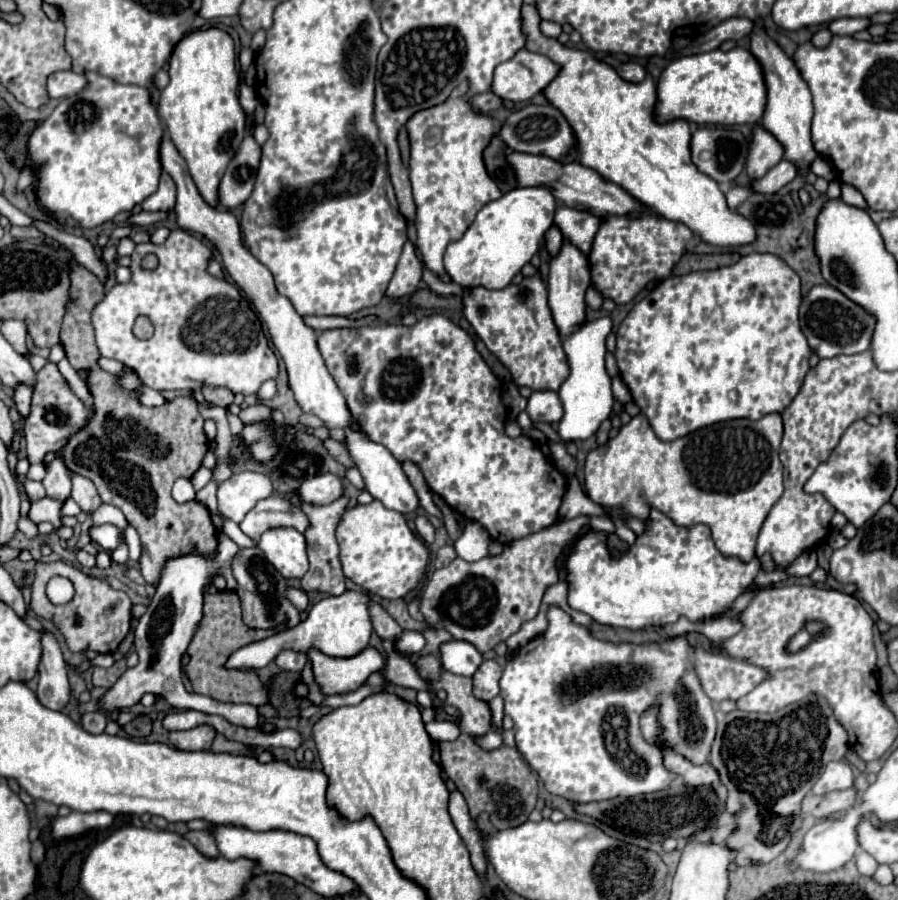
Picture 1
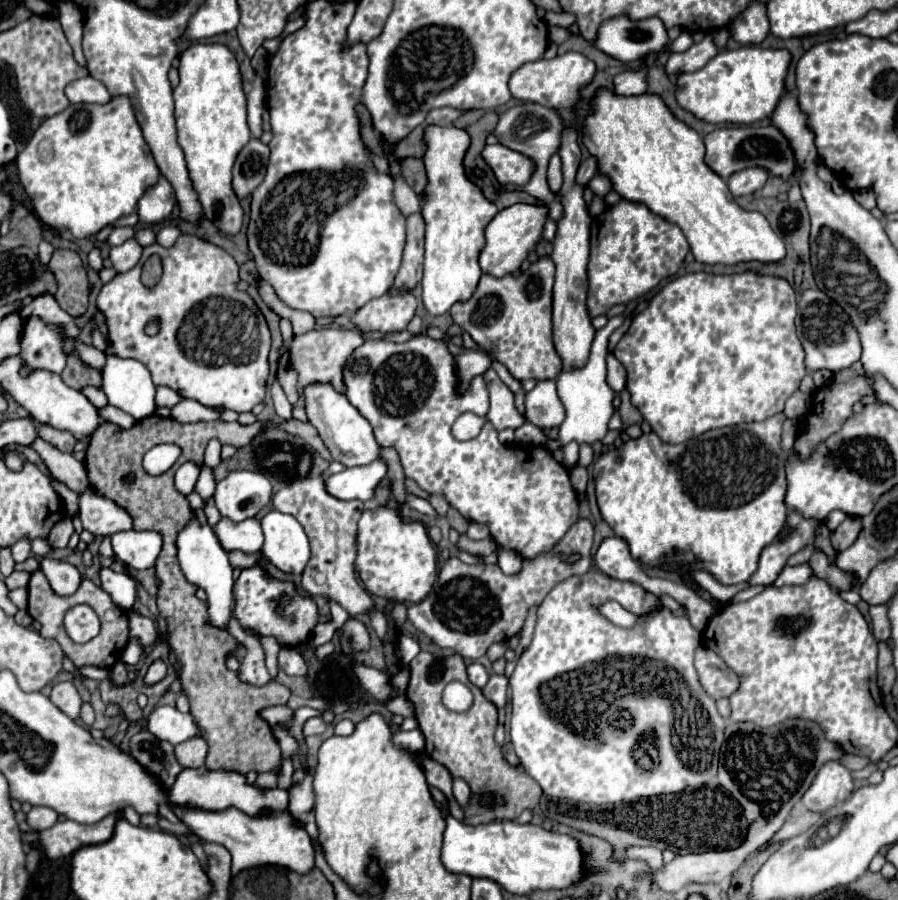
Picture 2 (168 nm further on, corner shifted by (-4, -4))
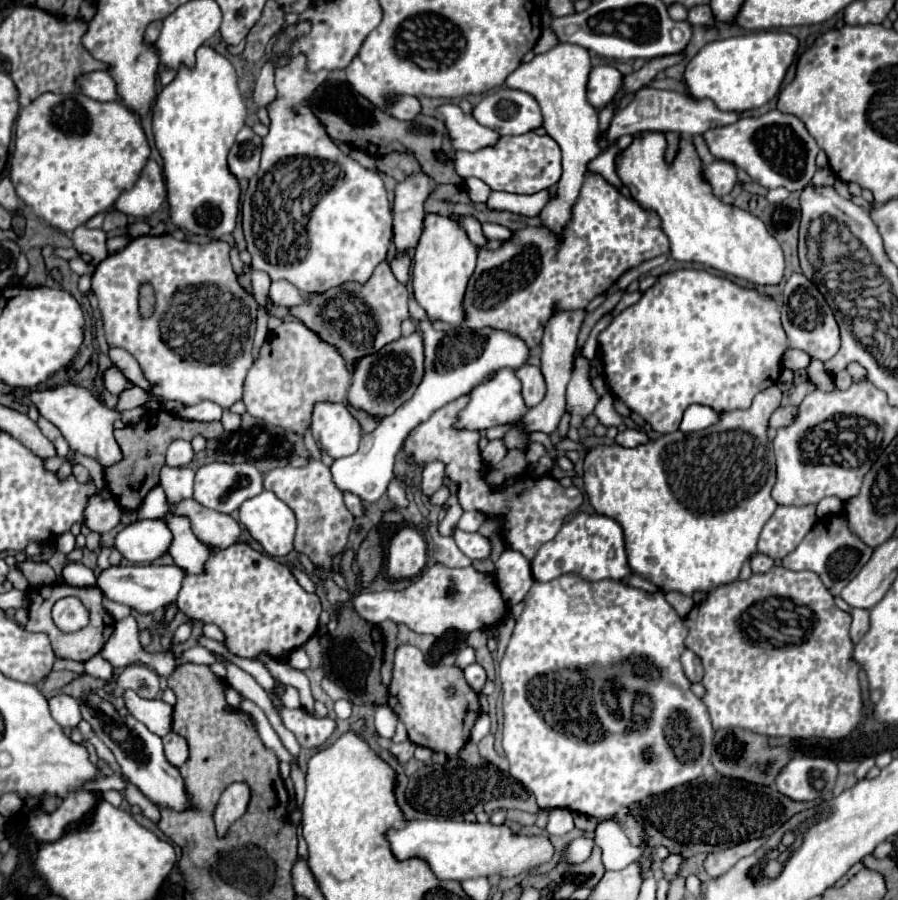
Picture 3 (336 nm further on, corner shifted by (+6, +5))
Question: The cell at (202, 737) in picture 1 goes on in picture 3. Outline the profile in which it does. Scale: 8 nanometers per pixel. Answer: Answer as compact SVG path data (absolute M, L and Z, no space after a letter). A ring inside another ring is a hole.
M167 733L163 737L163 745L165 745L165 757L173 767L181 767L187 761L187 741L177 735L177 733Z

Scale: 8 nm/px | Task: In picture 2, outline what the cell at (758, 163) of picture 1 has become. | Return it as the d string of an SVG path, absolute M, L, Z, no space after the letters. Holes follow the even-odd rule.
M747 168L729 178L729 190L733 196L743 196L743 194L753 194L765 186L769 178L769 172L765 168Z

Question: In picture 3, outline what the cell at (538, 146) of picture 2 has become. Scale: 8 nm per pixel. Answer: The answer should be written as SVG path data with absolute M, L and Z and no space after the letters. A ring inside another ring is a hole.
M505 85L483 97L483 101L473 107L473 117L481 125L499 131L499 135L523 135L543 125L537 101L529 93Z

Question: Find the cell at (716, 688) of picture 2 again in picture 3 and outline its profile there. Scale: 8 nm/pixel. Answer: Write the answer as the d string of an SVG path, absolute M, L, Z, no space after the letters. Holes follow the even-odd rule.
M689 649L683 651L681 665L683 665L683 671L685 671L685 675L687 675L687 679L691 683L699 683L701 681L701 677L703 677L703 665L701 665L701 659L693 651L689 651Z

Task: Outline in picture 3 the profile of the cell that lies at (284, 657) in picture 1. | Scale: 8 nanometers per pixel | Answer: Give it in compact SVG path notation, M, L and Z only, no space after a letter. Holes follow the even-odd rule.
M299 647L299 649L295 649L295 651L287 657L287 665L305 671L305 669L309 669L309 657L307 657L307 653Z

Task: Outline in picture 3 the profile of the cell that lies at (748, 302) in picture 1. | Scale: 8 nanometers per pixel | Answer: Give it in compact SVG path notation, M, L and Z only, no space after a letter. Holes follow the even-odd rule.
M697 269L661 275L635 305L621 311L613 323L601 331L597 341L609 391L661 435L673 433L679 427L683 411L691 403L709 405L719 413L747 409L759 391L777 383L781 357L787 349L787 335L781 327L775 299Z

